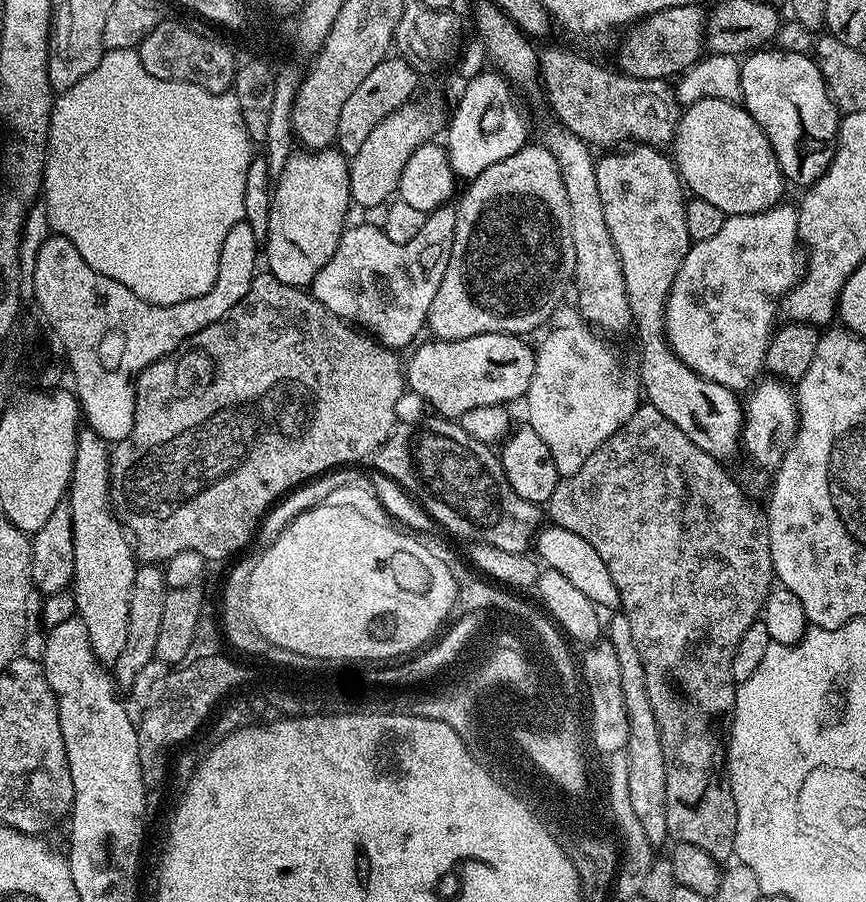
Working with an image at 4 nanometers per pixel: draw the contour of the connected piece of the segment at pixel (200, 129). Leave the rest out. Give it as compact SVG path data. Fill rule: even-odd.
M127 48L121 52L107 50L103 60L94 66L94 70L90 70L90 74L86 74L86 78L74 82L74 86L55 97L48 127L48 158L44 161L42 189L42 204L48 213L48 227L53 233L66 237L76 247L78 254L86 258L87 264L98 270L98 274L106 274L106 278L122 282L126 290L138 294L138 298L146 302L170 306L174 302L205 296L220 278L220 257L225 255L224 243L228 235L235 230L236 223L239 225L244 219L244 175L250 170L253 155L254 143L243 124L238 98L233 91L207 92L186 82L154 78L154 74L142 66L137 49ZM104 76L108 76L108 88L100 88L100 84L104 84Z

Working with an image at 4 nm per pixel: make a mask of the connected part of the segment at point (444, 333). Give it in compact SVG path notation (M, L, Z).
M529 142L519 148L510 158L502 158L502 162L494 162L482 174L478 174L467 185L468 188L456 208L456 225L454 226L454 250L450 250L450 266L446 266L446 274L442 274L442 286L438 286L438 294L434 294L434 302L430 302L427 331L437 340L461 340L487 332L505 332L511 336L523 337L526 333L540 328L552 316L552 311L560 304L564 295L569 295L570 285L576 274L574 262L574 233L570 230L570 201L566 198L566 182L562 182L562 170L558 170L558 158L550 154L543 144Z

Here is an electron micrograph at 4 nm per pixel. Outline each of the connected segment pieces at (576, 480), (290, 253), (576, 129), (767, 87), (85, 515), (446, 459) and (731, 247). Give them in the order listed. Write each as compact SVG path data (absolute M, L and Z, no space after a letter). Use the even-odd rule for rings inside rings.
M644 402L644 403L641 403L641 404L640 404L640 405L639 405L639 407L637 407L637 410L636 410L636 413L635 413L635 414L633 414L633 415L632 415L632 416L631 416L631 418L630 418L630 419L629 419L629 420L627 420L627 421L626 421L626 422L625 422L625 424L624 424L624 425L623 425L623 426L621 426L621 428L620 428L620 429L619 429L619 430L618 430L618 431L616 431L616 432L615 432L615 433L614 433L614 434L610 434L610 438L606 438L606 442L602 442L602 446L598 446L598 450L594 450L594 454L590 454L590 458L586 458L586 462L582 462L582 466L581 466L581 467L580 467L580 468L579 468L579 469L578 469L578 470L577 470L577 472L575 472L575 473L574 473L574 474L570 474L570 475L569 475L569 476L565 476L565 477L563 477L563 478L561 478L561 479L560 479L560 481L558 481L558 483L557 483L557 484L556 484L556 485L555 485L555 486L554 486L554 494L550 494L550 498L549 498L549 499L548 499L548 502L547 502L547 505L546 505L546 516L547 516L547 519L548 519L548 516L549 516L549 518L550 518L550 519L552 519L552 520L549 520L549 521L551 521L551 523L552 523L552 524L553 524L553 525L555 525L555 527L557 527L557 528L565 528L565 529L566 529L566 530L574 530L574 534L579 534L579 536L581 536L581 537L582 537L582 538L586 538L586 542L590 542L590 546L594 546L594 550L598 550L598 554L602 554L602 562L606 562L606 570L610 570L610 578L612 578L612 579L613 579L613 580L614 580L614 586L616 586L616 587L617 587L617 588L618 588L618 594L619 594L619 595L620 595L620 608L621 608L621 609L622 609L622 614L623 614L623 615L624 615L624 617L625 617L625 618L626 618L626 619L627 619L627 620L628 620L628 621L629 621L629 622L630 622L630 626L631 626L631 629L632 629L632 630L634 630L634 642L638 642L638 654L642 654L642 658L643 658L643 659L644 659L644 669L645 669L645 670L646 670L646 690L647 690L647 692L649 692L649 694L650 694L650 706L654 706L654 718L655 718L655 719L656 719L656 721L657 721L657 722L658 722L658 730L659 730L659 731L660 731L660 741L661 741L661 742L662 742L662 746L663 746L663 747L664 747L664 760L665 760L665 761L666 761L666 762L667 762L667 764L668 764L668 765L667 765L667 766L666 766L666 822L667 822L667 823L668 823L668 835L669 835L669 837L671 837L671 839L672 839L672 840L673 840L673 841L676 841L676 842L677 842L677 841L680 841L680 842L682 842L682 843L689 843L689 844L691 844L691 845L693 845L693 846L696 846L696 847L698 847L698 849L699 849L699 850L704 850L704 851L705 851L705 852L706 852L706 854L708 854L708 855L709 855L709 856L710 856L710 858L712 858L712 859L714 859L714 860L716 860L716 861L717 861L717 862L728 862L728 861L731 861L731 860L732 860L732 859L733 859L733 856L734 856L734 834L735 834L735 833L736 833L736 831L737 831L737 830L738 830L738 810L737 810L737 809L736 809L736 807L735 807L735 806L734 806L734 794L733 794L733 793L732 793L732 787L731 787L731 786L730 786L730 782L729 782L729 781L728 781L728 779L727 779L727 778L726 778L726 745L727 745L727 742L728 742L728 732L729 732L729 731L730 731L730 729L731 729L731 728L732 728L732 715L733 715L733 714L734 714L734 710L735 710L735 709L736 709L736 689L737 689L737 687L738 687L738 685L737 685L737 683L736 683L736 679L735 679L735 678L734 678L734 674L733 674L733 673L732 673L732 659L733 659L733 658L734 658L734 650L735 650L735 649L736 649L736 647L737 647L737 646L738 646L738 642L739 642L739 641L740 641L740 639L741 639L741 638L742 638L742 634L746 634L746 630L747 630L747 629L748 629L748 627L750 627L750 626L751 626L751 625L752 625L752 624L753 624L753 623L754 623L754 622L755 622L755 621L756 621L756 620L758 620L758 619L761 619L761 616L762 616L762 605L763 605L763 603L764 603L764 601L765 601L765 600L766 600L766 598L767 598L767 596L768 596L768 594L769 594L769 592L771 592L771 591L772 591L772 590L773 590L773 588L774 588L774 573L773 573L773 571L772 571L772 559L771 559L771 558L770 558L770 534L769 534L769 533L768 533L768 518L767 518L767 515L765 515L765 513L764 513L764 512L763 512L763 511L761 511L761 509L760 509L760 512L759 512L759 510L758 510L758 509L756 509L756 508L755 508L755 506L754 506L754 505L752 505L752 504L751 504L751 502L750 502L750 501L748 501L748 500L747 500L747 498L746 498L746 497L744 497L744 492L743 492L743 490L742 490L742 489L740 489L740 488L739 488L739 486L738 486L738 485L736 485L736 484L735 484L735 482L734 482L734 481L732 481L732 480L731 480L731 478L730 478L730 477L728 477L728 474L727 474L727 472L726 472L726 471L725 471L725 470L724 470L724 467L725 467L725 465L724 465L724 464L723 464L723 463L721 463L721 461L718 461L718 460L715 460L715 459L714 459L714 457L712 457L712 456L711 456L711 455L710 455L710 454L706 454L706 450L698 450L698 446L694 446L694 442L690 442L690 438L686 438L686 434L682 434L682 430L678 430L678 426L674 426L674 422L670 422L670 418L666 418L666 414L662 414L662 413L660 413L660 412L659 412L659 411L658 411L658 410L654 410L654 406L653 406L653 405L652 405L652 404L649 404L649 403L647 403L647 402Z
M332 146L320 151L296 150L286 162L281 176L275 179L270 202L270 226L266 230L262 248L265 258L268 259L267 271L271 272L274 278L278 278L278 282L286 282L286 286L307 289L314 282L318 270L322 270L322 266L330 262L334 250L338 250L340 235L344 233L349 223L348 208L353 207L349 163L349 157Z
M548 44L545 48L539 49L540 71L538 73L539 83L544 83L544 92L548 95L548 104L552 107L552 112L557 116L559 127L564 128L568 132L572 132L579 140L584 141L589 146L597 146L596 144L612 144L608 146L620 146L625 142L632 141L638 144L648 144L651 148L667 149L676 139L676 127L680 125L680 114L682 106L676 100L676 89L668 80L647 80L646 78L634 78L633 76L625 76L619 71L611 72L608 68L603 68L600 64L595 64L592 60L587 60L584 56L579 56L576 52L571 52L568 48L559 48L556 44Z
M761 50L743 57L740 73L742 74L740 95L742 106L766 134L778 158L778 166L782 170L785 181L789 185L807 186L822 178L822 174L830 166L836 153L836 135L840 132L842 113L830 98L815 59L807 52L794 54L779 50Z
M81 431L66 493L66 507L72 515L74 538L74 574L70 591L76 600L76 616L86 626L90 646L105 666L115 664L118 654L122 654L124 649L130 615L130 586L134 586L134 574L138 567L134 545L113 509L111 487L109 445L98 433Z
M428 418L423 422L397 427L380 451L375 453L376 468L399 483L435 523L440 528L444 527L450 535L468 540L467 542L498 546L498 550L527 553L536 533L542 527L541 509L526 502L526 498L518 498L518 494L514 494L510 482L506 482L504 477L499 455L489 445L466 434L459 422L448 418L432 419L436 420Z
M781 202L758 214L727 217L718 234L695 241L689 247L674 278L664 311L664 335L668 337L669 347L686 367L702 378L718 382L718 386L726 386L731 392L747 393L764 372L768 341L777 323L776 311L781 311L784 297L801 275L802 245L793 205Z

